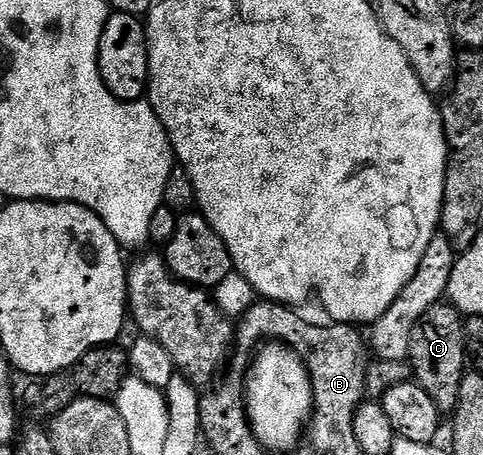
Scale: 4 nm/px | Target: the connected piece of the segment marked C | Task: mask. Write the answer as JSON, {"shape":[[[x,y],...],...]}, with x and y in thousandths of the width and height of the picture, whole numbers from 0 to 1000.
{"shape":[[[915,659],[894,670],[867,699],[851,730],[851,765],[843,789],[859,837],[901,879],[907,903],[936,905],[946,895],[957,826],[967,818],[959,695],[950,679]]]}

